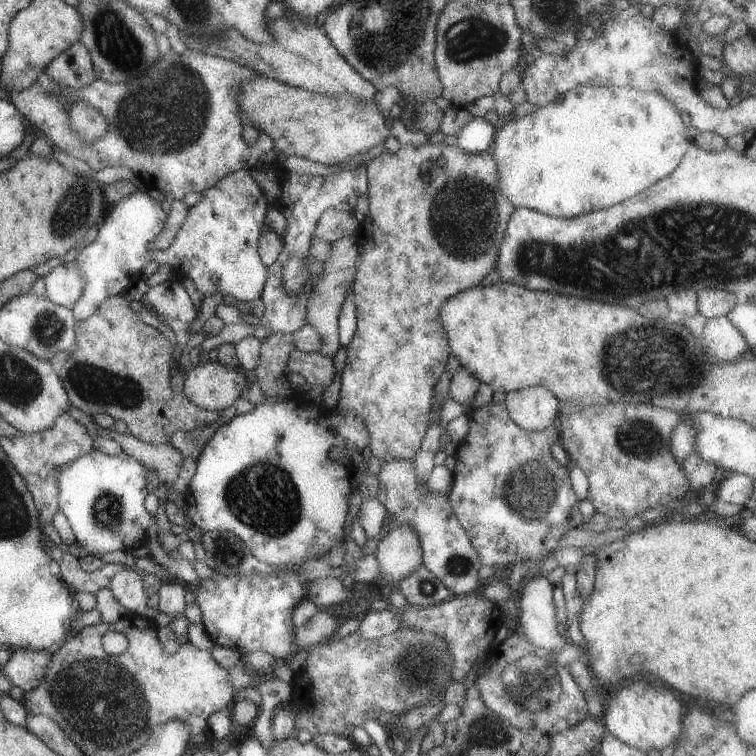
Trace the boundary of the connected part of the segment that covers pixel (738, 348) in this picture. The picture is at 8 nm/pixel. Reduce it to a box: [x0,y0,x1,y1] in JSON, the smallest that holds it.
[701,316,749,362]

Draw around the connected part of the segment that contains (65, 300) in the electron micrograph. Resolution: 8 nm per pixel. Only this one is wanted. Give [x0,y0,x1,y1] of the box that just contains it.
[41,262,83,309]

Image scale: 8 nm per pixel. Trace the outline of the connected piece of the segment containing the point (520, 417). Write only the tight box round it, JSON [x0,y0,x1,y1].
[503,385,560,432]

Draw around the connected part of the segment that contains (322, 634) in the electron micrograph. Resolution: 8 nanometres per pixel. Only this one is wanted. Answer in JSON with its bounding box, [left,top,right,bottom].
[292,609,338,650]

